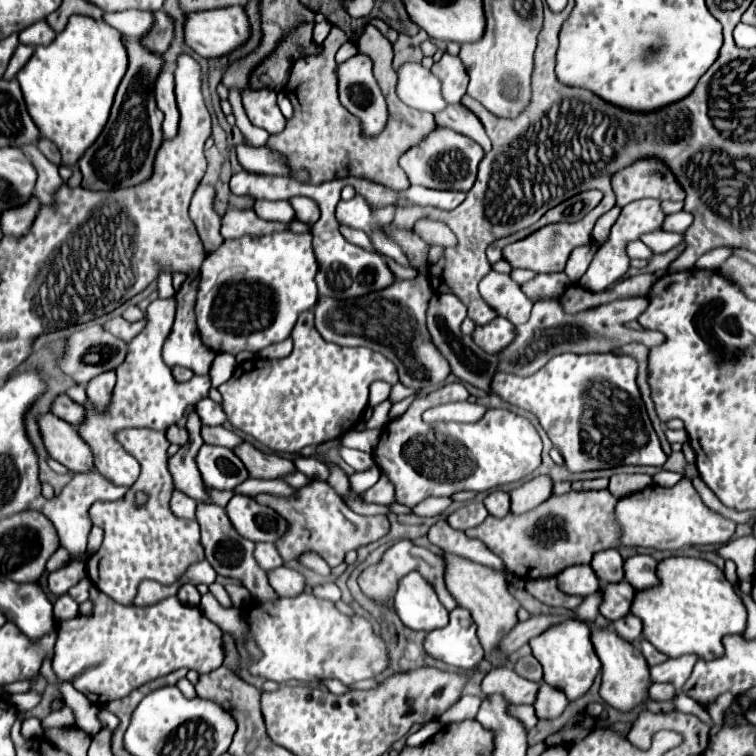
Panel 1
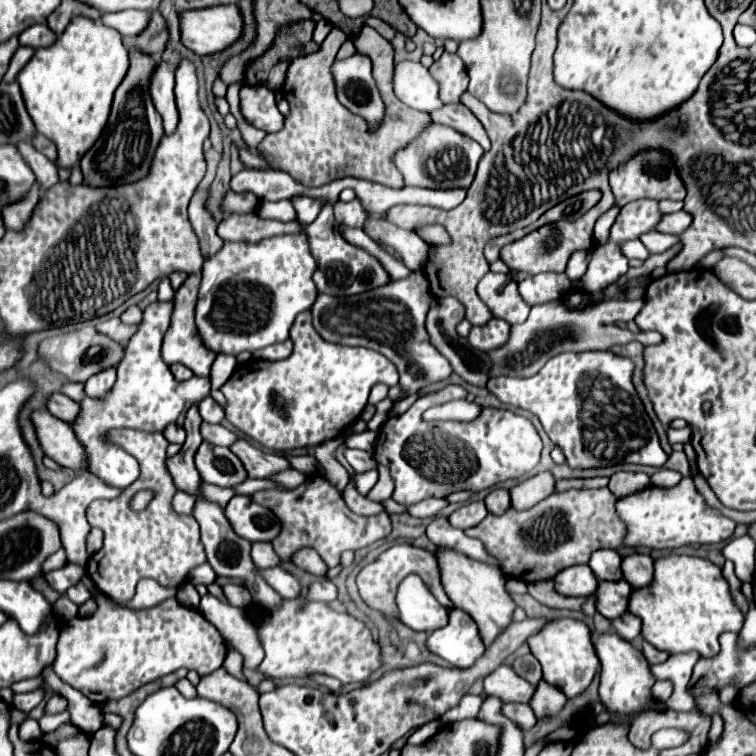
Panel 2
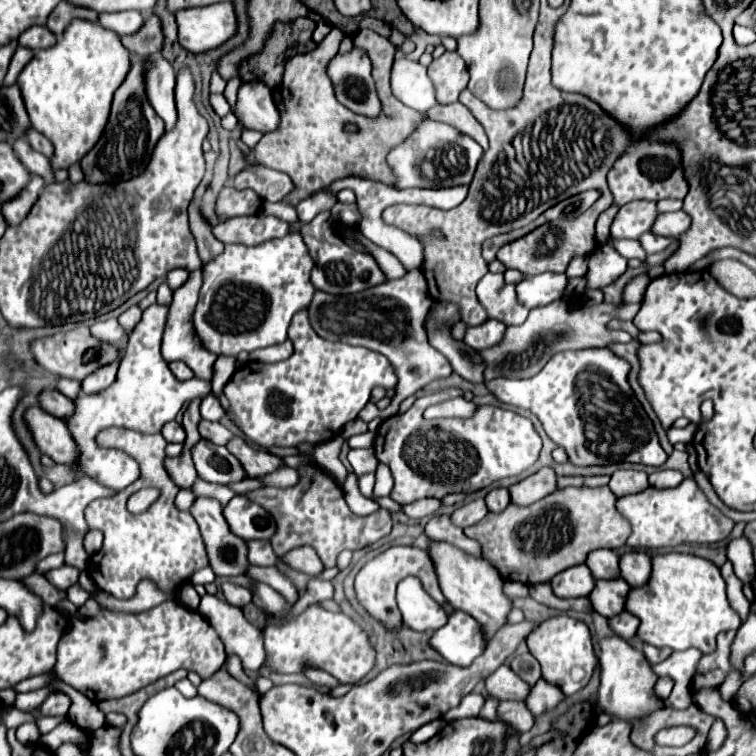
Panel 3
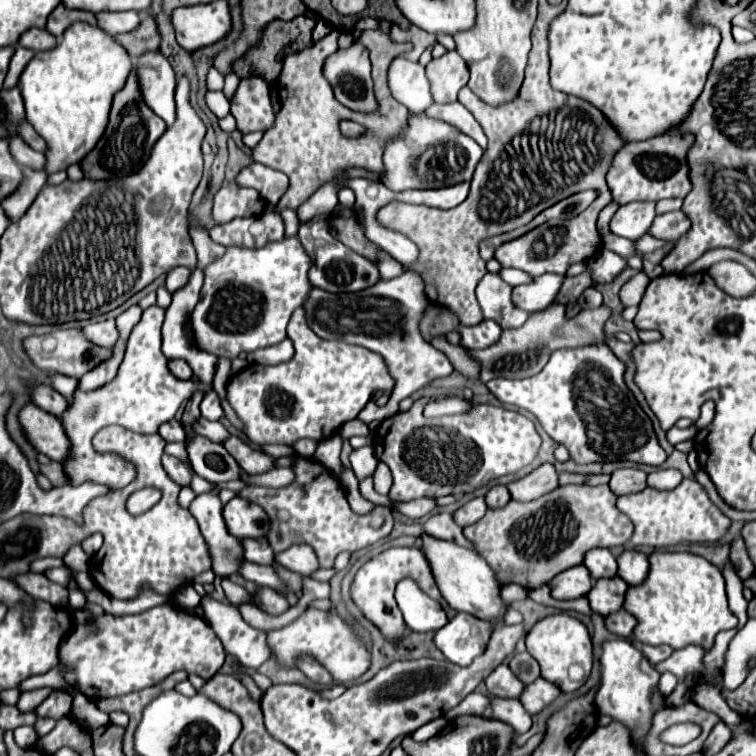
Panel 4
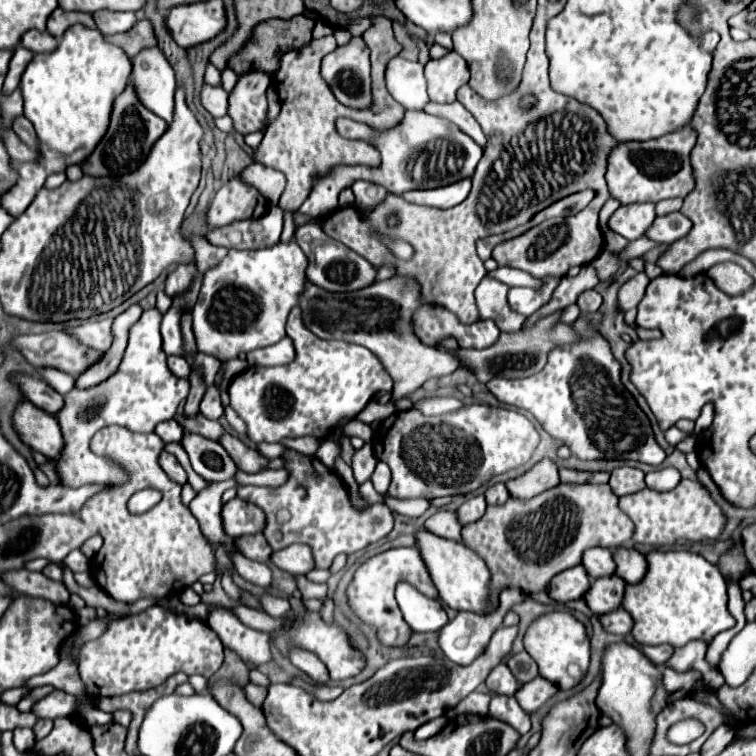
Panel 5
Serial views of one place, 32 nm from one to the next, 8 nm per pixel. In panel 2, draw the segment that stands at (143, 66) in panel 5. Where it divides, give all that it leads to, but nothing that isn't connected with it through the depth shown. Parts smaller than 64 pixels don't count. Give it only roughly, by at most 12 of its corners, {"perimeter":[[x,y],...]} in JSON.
{"perimeter":[[158,64],[150,84],[164,134],[174,134],[178,108],[174,100],[174,68]]}

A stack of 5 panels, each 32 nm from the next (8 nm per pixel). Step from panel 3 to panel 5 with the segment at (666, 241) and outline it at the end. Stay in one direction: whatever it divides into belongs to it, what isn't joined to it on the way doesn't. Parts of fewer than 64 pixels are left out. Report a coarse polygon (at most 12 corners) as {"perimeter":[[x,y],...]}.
{"perimeter":[[646,236],[630,242],[628,250],[620,254],[622,260],[642,256],[658,242]]}

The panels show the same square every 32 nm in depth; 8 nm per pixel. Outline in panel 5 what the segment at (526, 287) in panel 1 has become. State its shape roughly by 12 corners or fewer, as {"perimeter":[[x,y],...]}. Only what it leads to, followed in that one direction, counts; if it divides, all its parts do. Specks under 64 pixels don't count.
{"perimeter":[[560,278],[540,288],[510,288],[514,310],[530,316],[550,302]]}

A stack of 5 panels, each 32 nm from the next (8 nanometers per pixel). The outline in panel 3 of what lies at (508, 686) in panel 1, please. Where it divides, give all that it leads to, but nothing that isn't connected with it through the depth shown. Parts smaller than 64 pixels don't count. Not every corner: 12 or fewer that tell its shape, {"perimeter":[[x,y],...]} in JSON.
{"perimeter":[[502,664],[486,678],[498,700],[526,702],[530,684]]}

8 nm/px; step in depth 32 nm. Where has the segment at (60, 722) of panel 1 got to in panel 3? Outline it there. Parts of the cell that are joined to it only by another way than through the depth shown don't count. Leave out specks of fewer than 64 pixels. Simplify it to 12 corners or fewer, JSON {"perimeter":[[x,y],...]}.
{"perimeter":[[40,716],[36,720],[42,734],[54,730],[68,716]]}

